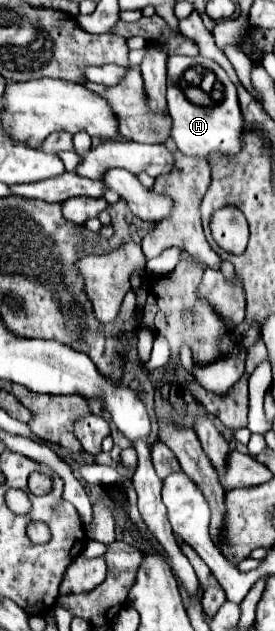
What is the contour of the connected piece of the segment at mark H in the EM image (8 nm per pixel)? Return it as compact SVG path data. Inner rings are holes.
M169 56L167 60L167 110L173 118L171 126L171 138L175 140L177 148L187 156L201 156L209 158L211 152L219 150L223 154L237 154L241 148L241 130L243 130L243 116L237 102L237 90L233 82L227 78L221 66L217 66L213 60L201 58L201 56ZM193 66L205 66L207 70L215 72L217 80L223 84L223 98L213 106L197 106L189 102L181 90L181 78L187 68Z

